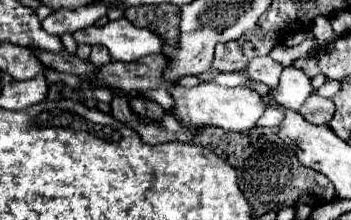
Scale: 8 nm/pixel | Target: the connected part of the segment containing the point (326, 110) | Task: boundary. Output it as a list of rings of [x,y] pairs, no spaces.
[[[312,94],[312,98],[308,98],[308,102],[304,102],[304,106],[298,110],[308,122],[314,124],[328,124],[334,116],[334,102],[330,98],[322,98],[318,94]]]

